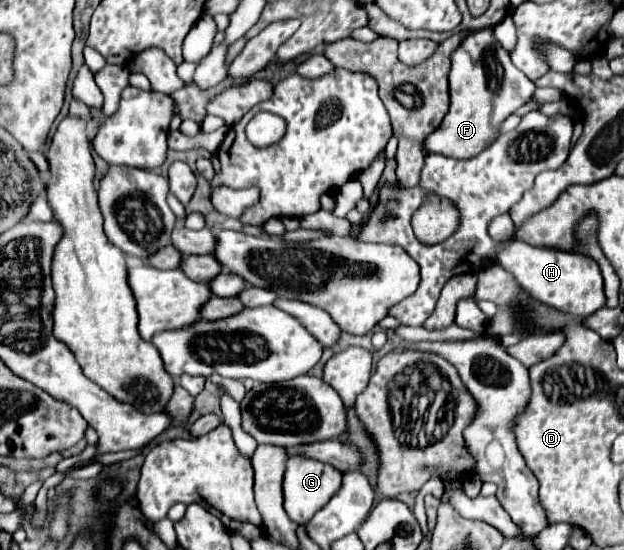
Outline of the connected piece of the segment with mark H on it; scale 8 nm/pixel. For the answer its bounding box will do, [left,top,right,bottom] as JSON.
[497,240,607,318]

